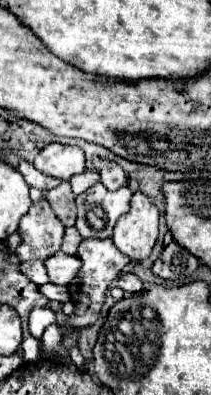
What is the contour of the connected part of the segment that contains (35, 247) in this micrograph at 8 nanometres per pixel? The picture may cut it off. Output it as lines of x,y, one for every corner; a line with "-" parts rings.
46,199
32,203
30,211
22,217
20,227
20,247
16,249
16,255
22,261
30,259
48,259
56,251
60,251
60,243
64,237
64,225
54,215
50,203

